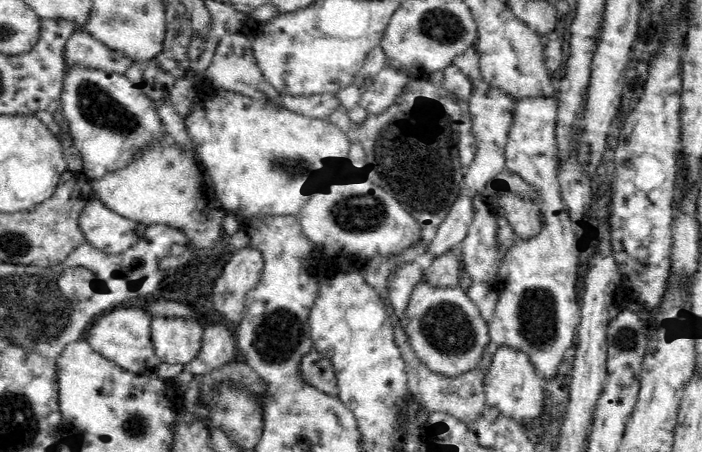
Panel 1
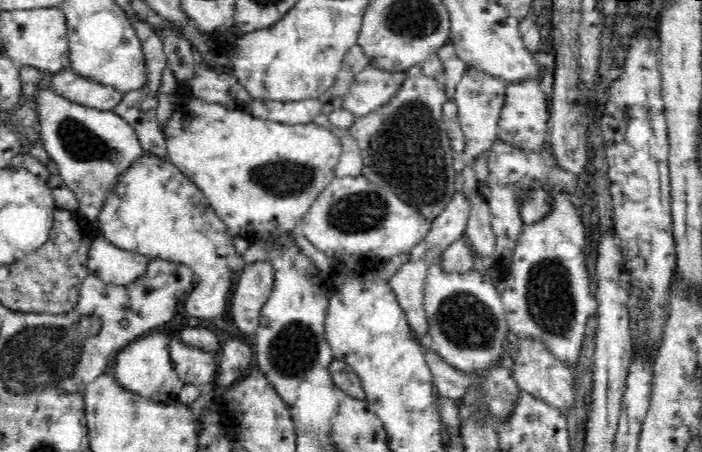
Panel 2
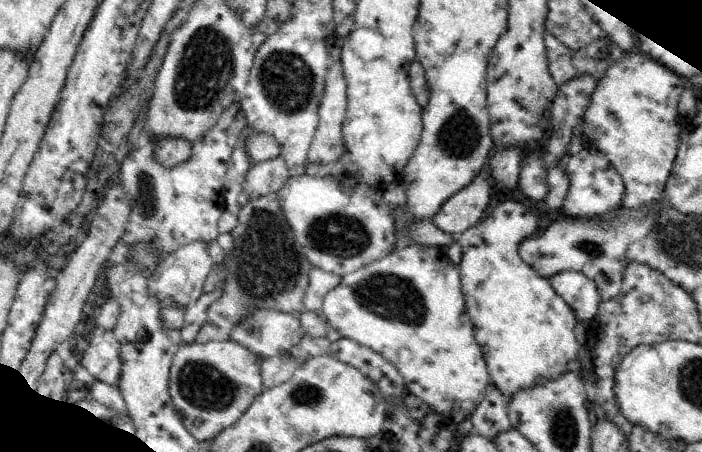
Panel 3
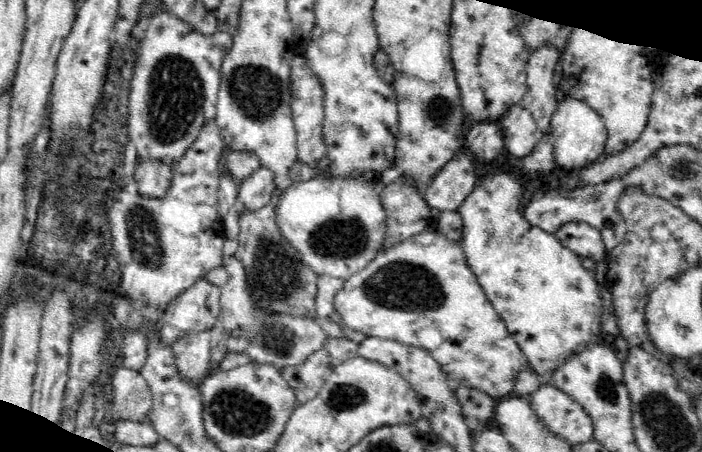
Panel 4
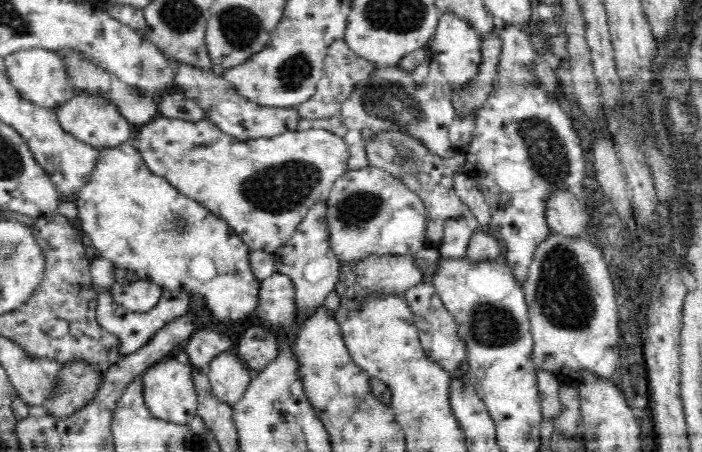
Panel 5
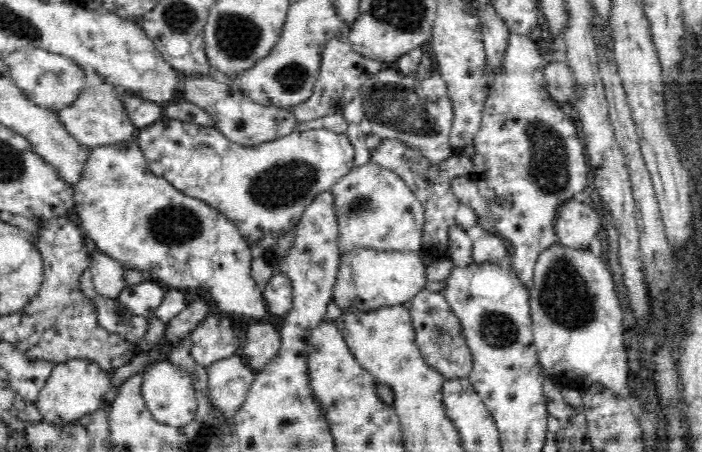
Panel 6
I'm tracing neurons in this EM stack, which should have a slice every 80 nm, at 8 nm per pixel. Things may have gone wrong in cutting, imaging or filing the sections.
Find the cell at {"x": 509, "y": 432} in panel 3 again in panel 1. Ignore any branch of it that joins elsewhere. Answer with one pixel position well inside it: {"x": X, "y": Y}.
{"x": 83, "y": 49}

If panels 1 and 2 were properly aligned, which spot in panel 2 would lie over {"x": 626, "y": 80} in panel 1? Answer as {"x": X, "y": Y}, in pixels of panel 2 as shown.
{"x": 603, "y": 43}

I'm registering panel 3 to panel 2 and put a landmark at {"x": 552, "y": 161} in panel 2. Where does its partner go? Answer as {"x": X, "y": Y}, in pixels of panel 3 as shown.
{"x": 142, "y": 197}

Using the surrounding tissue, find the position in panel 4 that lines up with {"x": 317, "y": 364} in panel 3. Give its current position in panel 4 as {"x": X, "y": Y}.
{"x": 347, "y": 368}

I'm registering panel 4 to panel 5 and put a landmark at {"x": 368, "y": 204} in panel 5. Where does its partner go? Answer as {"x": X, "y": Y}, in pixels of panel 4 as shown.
{"x": 328, "y": 241}

